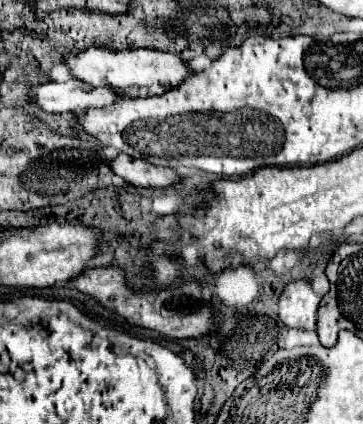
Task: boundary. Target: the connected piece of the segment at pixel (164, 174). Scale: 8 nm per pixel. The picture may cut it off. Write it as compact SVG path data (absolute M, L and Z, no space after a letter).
M120 154L112 160L112 172L128 180L132 186L142 188L166 188L180 180L172 168L158 168L148 160L134 160L126 154Z

